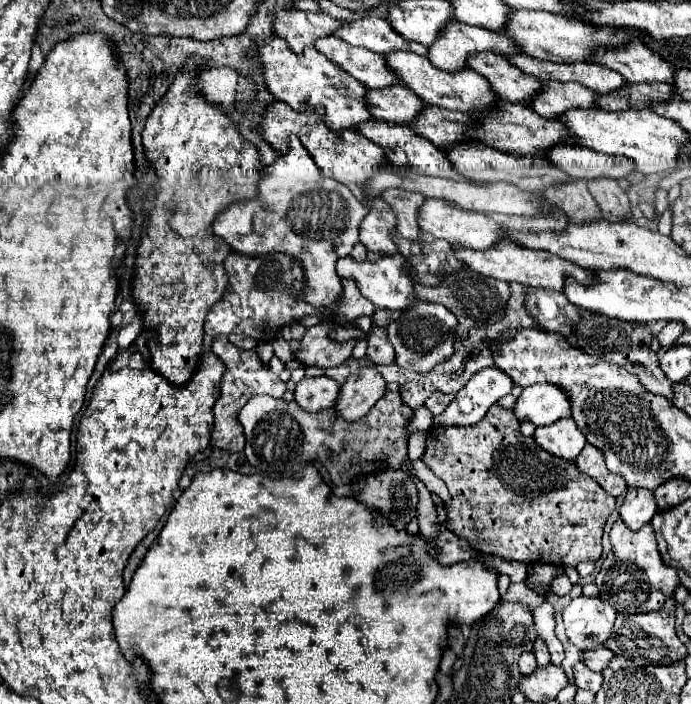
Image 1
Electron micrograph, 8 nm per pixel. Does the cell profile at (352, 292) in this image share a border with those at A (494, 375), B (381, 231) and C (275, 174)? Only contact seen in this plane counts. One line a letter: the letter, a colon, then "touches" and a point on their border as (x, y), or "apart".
A: apart
B: apart
C: touches (339, 297)

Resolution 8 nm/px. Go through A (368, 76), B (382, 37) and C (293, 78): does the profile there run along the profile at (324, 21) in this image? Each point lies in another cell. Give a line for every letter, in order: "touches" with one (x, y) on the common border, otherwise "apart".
A: touches (322, 38)
B: touches (338, 28)
C: touches (290, 48)

